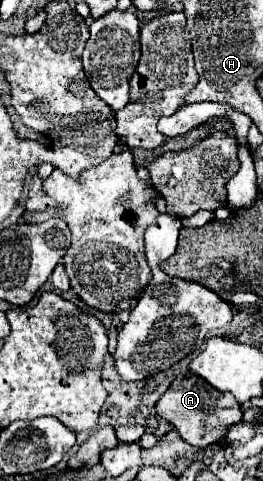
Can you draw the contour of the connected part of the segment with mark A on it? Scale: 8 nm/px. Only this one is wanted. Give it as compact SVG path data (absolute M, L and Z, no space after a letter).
M198 375L174 379L166 393L156 401L156 413L158 417L166 419L186 443L198 449L220 441L226 435L226 429L234 423L240 423L242 419L240 403L234 401L230 393L220 393L208 381L202 381L202 377Z

